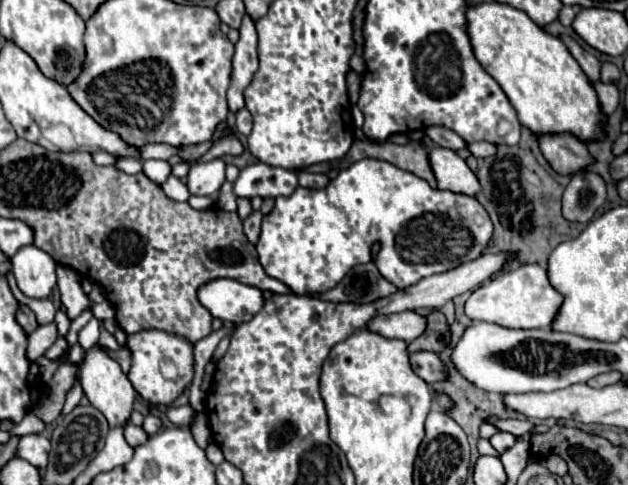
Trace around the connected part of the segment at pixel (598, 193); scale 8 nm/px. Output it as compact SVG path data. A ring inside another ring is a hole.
M575 174L563 194L563 216L569 222L591 222L597 208L603 206L607 196L605 182L599 174Z

